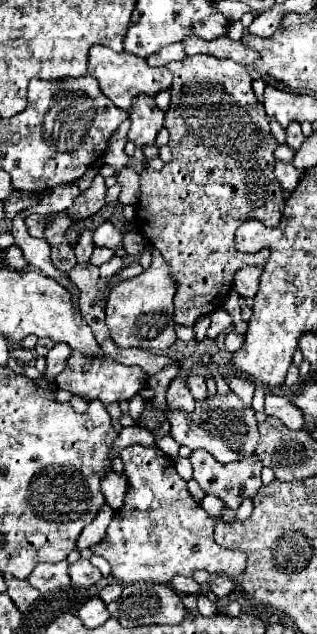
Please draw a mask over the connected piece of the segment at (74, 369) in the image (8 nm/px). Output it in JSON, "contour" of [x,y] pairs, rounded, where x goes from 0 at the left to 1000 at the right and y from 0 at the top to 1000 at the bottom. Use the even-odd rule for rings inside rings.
{"contour":[[[230,557],[211,569],[205,585],[192,585],[192,591],[174,598],[174,604],[180,604],[180,610],[192,610],[230,623],[274,626],[274,629],[312,629],[331,642],[344,642],[350,636],[407,632],[457,607],[457,598],[464,598],[464,591],[438,579],[382,576],[344,563],[287,566],[274,560]]]}

